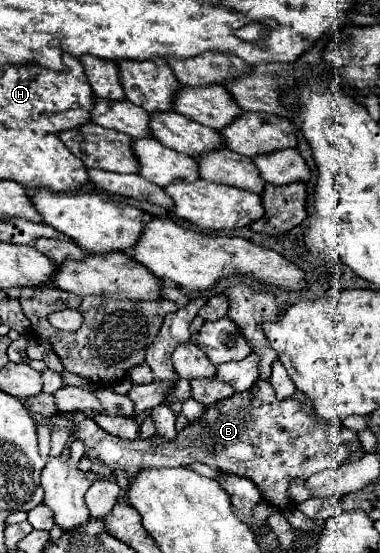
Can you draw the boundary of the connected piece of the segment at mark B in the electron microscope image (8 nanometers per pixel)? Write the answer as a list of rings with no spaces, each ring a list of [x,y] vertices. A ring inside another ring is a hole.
[[[259,381],[249,391],[235,393],[225,401],[209,405],[203,417],[179,431],[177,439],[171,443],[159,439],[157,435],[151,441],[127,441],[121,437],[113,437],[81,411],[67,415],[57,413],[51,417],[49,425],[55,429],[67,429],[75,439],[83,441],[83,455],[91,461],[101,461],[111,469],[123,469],[129,475],[139,469],[185,467],[193,461],[201,461],[221,473],[247,477],[257,485],[257,489],[261,489],[263,499],[279,511],[289,507],[287,487],[293,477],[307,479],[313,473],[339,467],[341,461],[351,453],[361,451],[355,431],[343,425],[339,427],[319,421],[293,397],[277,401],[269,381]]]

